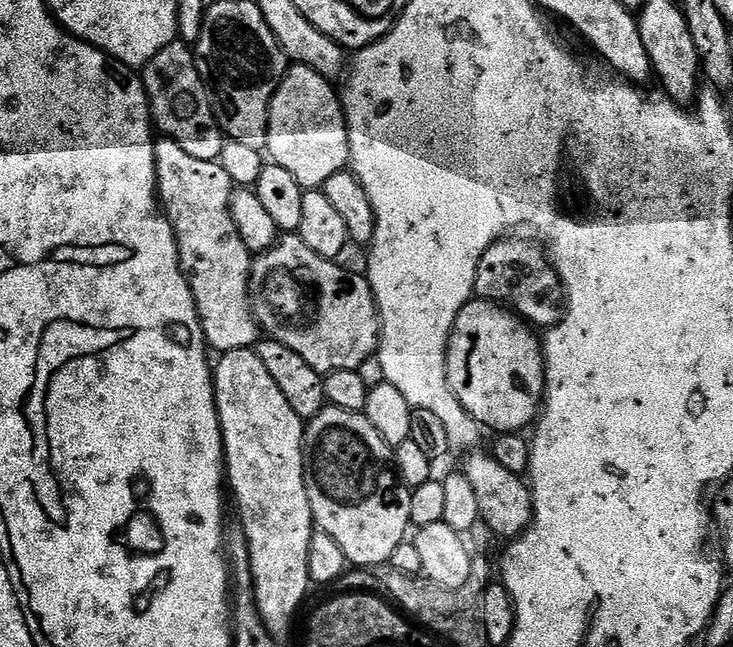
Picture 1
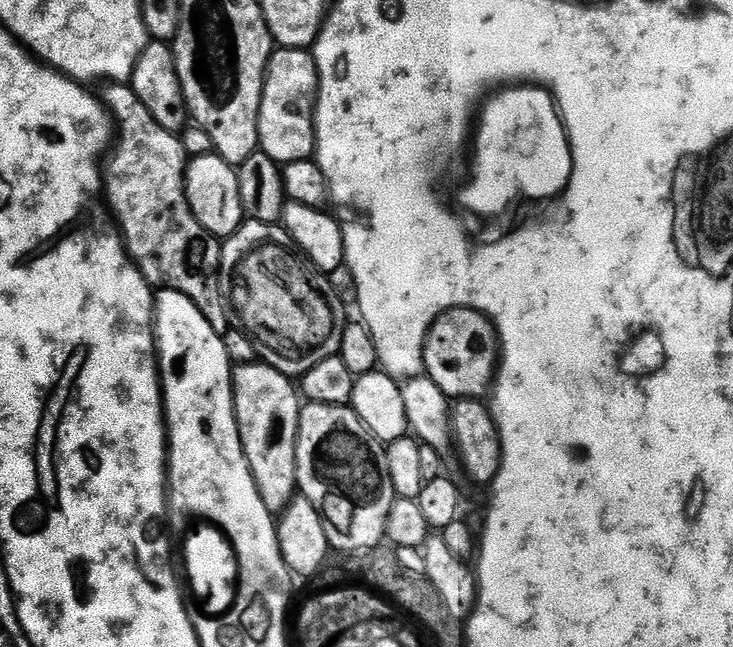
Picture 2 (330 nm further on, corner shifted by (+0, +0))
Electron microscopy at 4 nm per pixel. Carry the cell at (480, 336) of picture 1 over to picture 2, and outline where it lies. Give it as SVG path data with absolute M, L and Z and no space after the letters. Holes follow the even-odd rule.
M452 308L435 320L424 339L424 372L449 398L484 398L498 367L496 328L481 312Z

